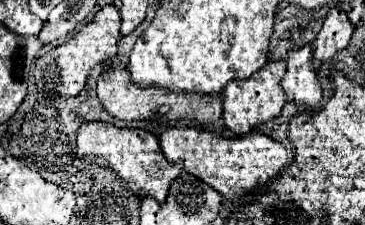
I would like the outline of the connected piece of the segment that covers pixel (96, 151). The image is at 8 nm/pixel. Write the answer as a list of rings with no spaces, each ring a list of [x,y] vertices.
[[[84,123],[78,129],[78,155],[90,159],[98,167],[114,171],[138,197],[154,197],[162,203],[172,181],[184,171],[180,163],[168,163],[156,135],[142,129],[120,129],[108,123]]]

